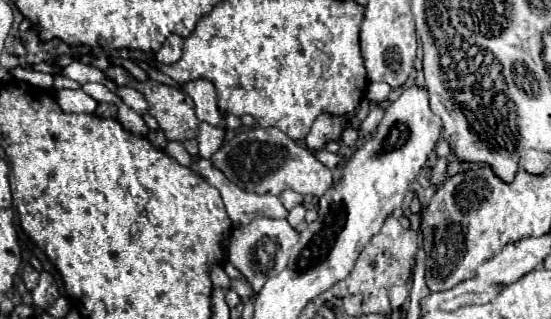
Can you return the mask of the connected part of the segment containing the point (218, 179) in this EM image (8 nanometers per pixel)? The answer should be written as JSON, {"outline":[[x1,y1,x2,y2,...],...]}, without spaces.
{"outline":[[198,159,194,161,192,169,202,175,212,187,216,187,222,195,222,201,226,205,226,213,232,219,234,227,248,225,256,217,272,217,272,219,286,219,288,211,280,203,276,195,256,195,240,189,238,185,230,183,222,171,212,167,208,159]]}

